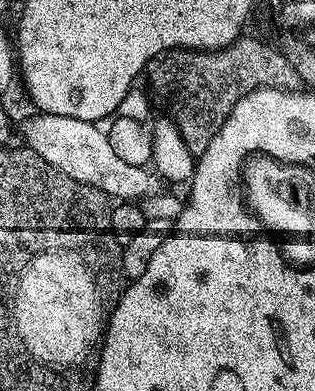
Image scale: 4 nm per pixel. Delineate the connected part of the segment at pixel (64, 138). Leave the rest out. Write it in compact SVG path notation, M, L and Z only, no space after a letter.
M38 112L22 126L23 143L54 168L78 182L100 189L108 198L136 202L158 195L162 190L161 177L149 167L133 166L122 161L113 151L109 135L99 128L90 120Z

